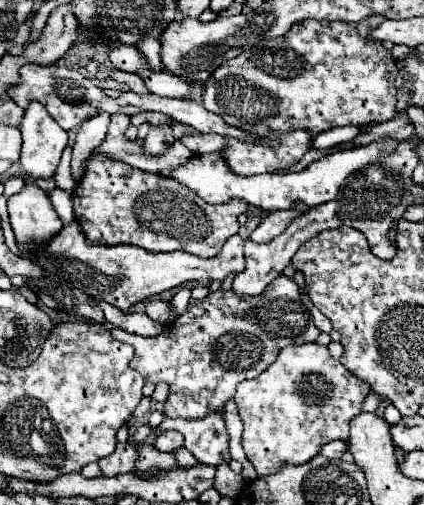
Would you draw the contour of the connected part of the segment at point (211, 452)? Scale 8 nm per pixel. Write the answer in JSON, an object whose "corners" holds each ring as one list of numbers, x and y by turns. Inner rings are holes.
{"corners":[[209,412,201,420,185,420,185,418,163,418,163,422,141,442,153,446,157,434,177,430,185,436,185,448,203,464,219,466,229,462,229,436,225,430,225,420,221,414]]}

